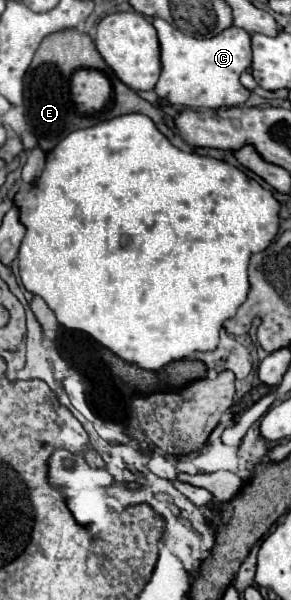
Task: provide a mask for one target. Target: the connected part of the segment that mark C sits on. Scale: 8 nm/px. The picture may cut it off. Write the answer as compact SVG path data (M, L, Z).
M155 18L153 26L159 36L161 76L155 92L177 106L221 108L239 106L249 98L249 90L241 86L239 76L251 66L251 34L243 28L227 28L213 38L185 36L169 22Z

